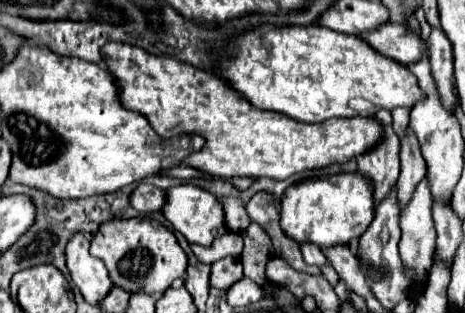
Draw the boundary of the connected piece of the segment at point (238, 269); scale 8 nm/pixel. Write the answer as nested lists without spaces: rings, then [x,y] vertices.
[[[226,256],[212,264],[210,270],[210,286],[218,290],[228,290],[234,282],[242,278],[242,262],[240,256]]]

